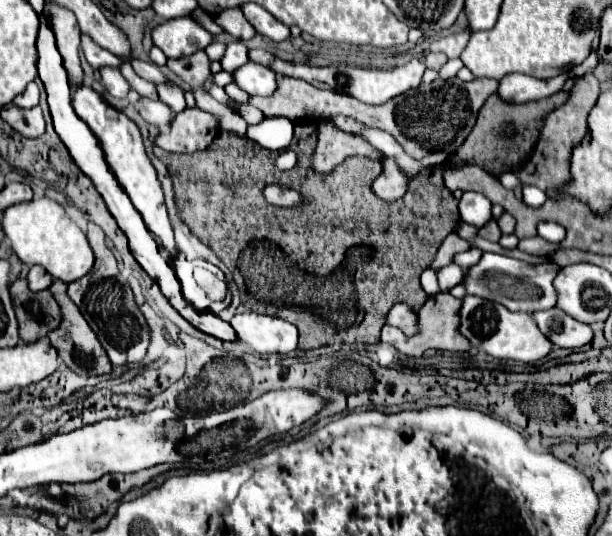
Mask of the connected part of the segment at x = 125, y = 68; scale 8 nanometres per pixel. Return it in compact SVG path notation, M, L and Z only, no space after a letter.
M122 59L120 71L122 71L122 75L126 77L126 81L130 83L130 87L132 87L134 91L138 91L138 95L140 95L140 97L148 97L148 99L158 99L154 83L150 83L150 81L146 81L146 79L138 77L138 75L134 73L134 69L130 67L130 63L128 63L126 59Z

